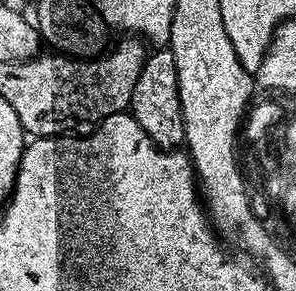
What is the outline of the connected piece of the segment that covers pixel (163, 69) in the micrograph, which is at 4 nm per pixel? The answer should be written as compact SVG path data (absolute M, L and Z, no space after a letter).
M159 47L148 52L147 61L141 67L141 76L137 79L137 87L133 87L133 99L129 112L153 139L158 149L178 150L186 142L185 119L181 111L181 95L179 94L179 80L177 79L177 59L170 47Z

